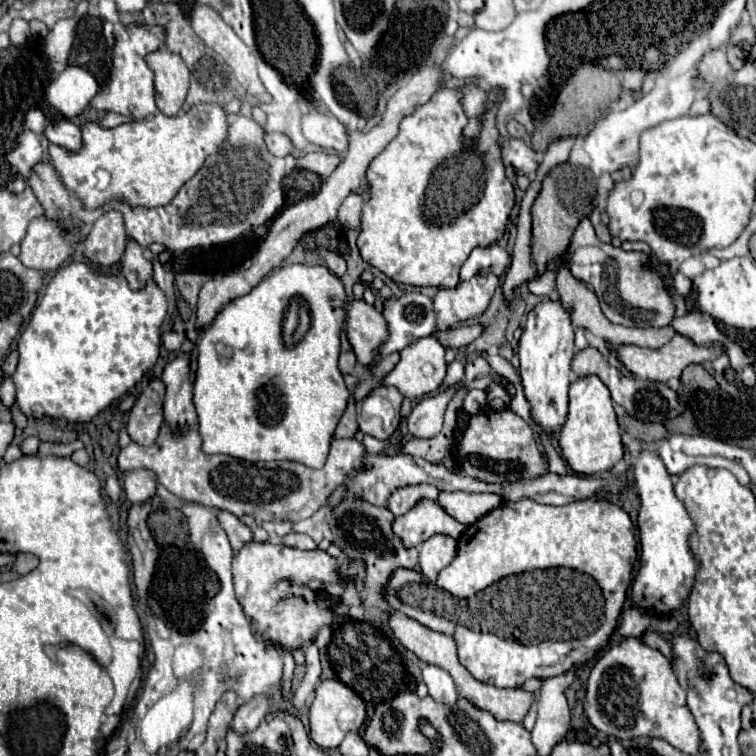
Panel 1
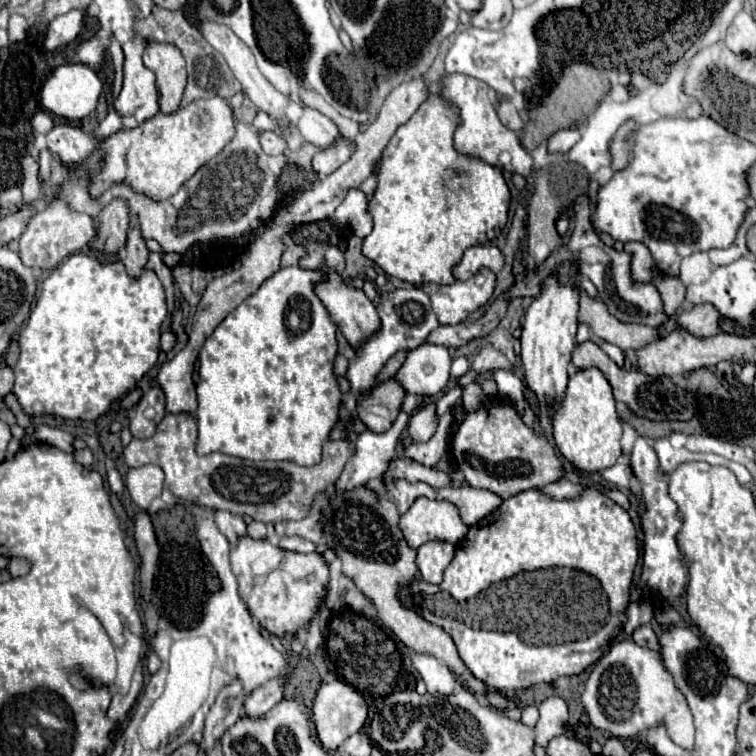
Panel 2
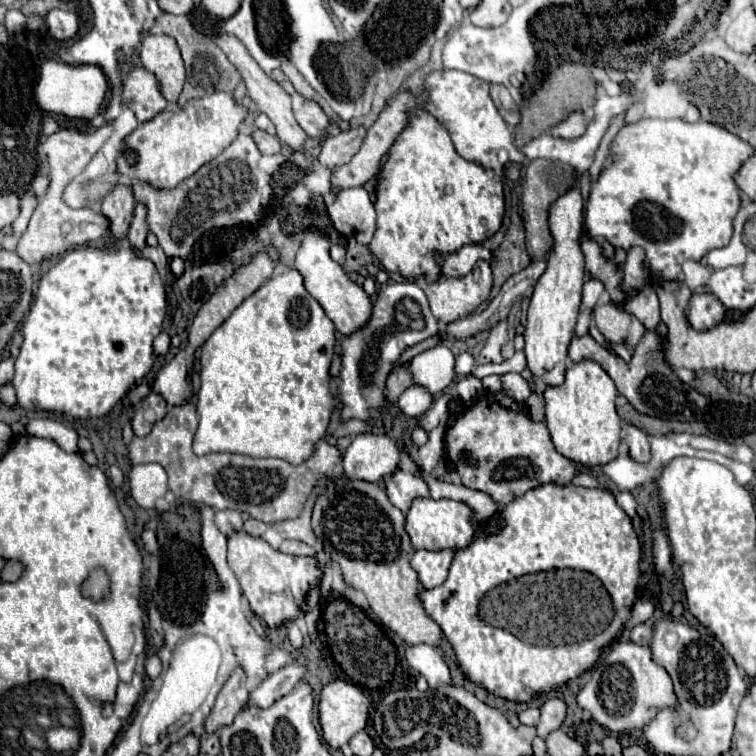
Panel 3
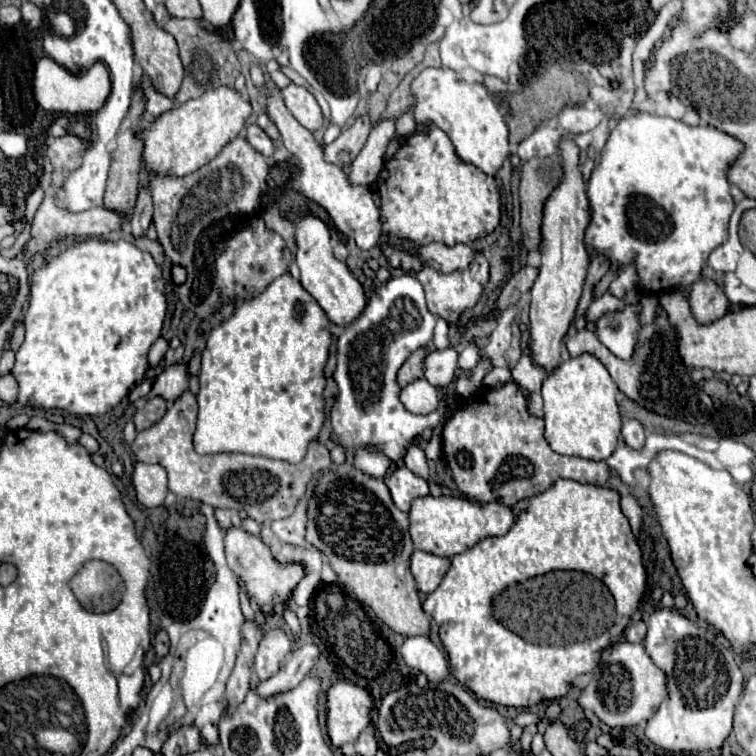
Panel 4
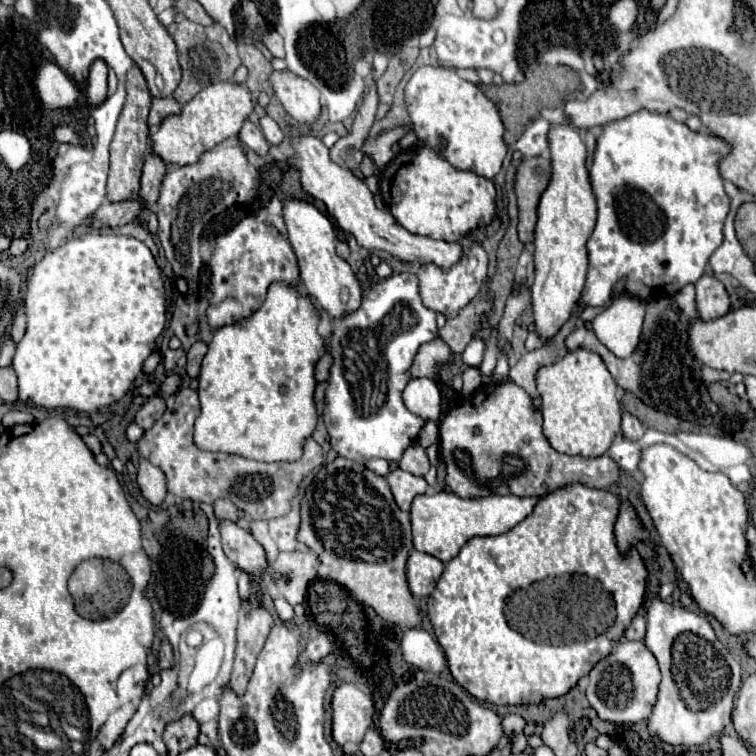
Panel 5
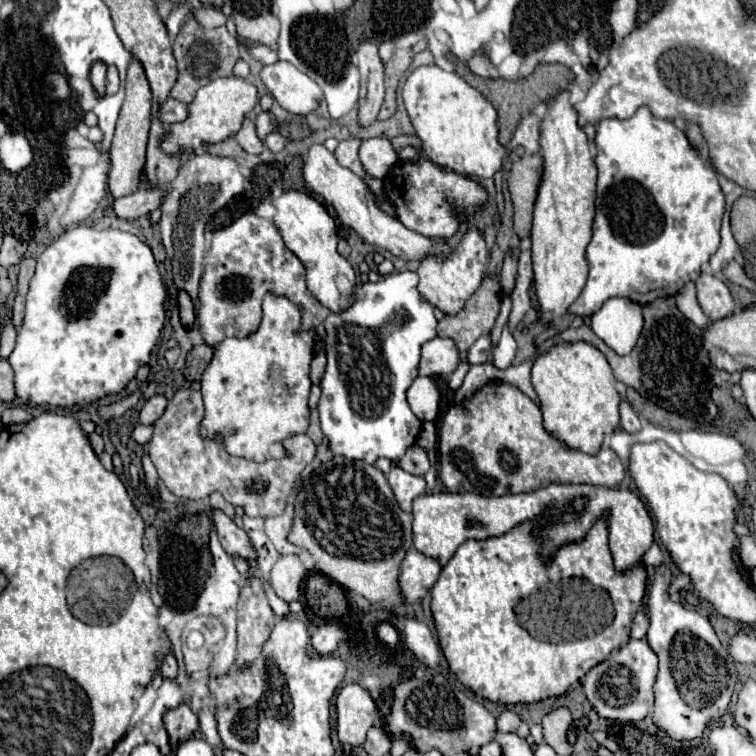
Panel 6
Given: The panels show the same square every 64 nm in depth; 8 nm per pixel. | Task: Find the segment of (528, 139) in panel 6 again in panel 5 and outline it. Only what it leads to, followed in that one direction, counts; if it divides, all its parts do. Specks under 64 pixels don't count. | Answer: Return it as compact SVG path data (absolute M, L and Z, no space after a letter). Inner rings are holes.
M536 118L528 130L520 136L520 140L514 144L514 150L522 154L522 158L532 158L532 156L542 156L548 152L548 132L550 132L550 122L544 118Z

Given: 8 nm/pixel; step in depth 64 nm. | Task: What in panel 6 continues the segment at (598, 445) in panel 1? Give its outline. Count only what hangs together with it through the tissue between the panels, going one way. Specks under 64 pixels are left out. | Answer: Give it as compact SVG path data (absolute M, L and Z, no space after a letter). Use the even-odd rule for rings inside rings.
M586 342L556 344L546 354L540 354L534 360L534 368L532 368L532 386L540 398L546 432L556 436L566 448L580 450L584 454L596 454L602 448L604 438L620 426L620 414L618 414L620 396L618 396L614 384L616 384L616 380L612 376L612 370L610 370L604 354Z

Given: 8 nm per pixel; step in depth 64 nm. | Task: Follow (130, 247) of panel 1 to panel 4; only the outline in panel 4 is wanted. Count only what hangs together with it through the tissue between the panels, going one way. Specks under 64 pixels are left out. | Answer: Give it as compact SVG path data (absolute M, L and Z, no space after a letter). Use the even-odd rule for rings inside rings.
M146 188L140 190L138 194L138 202L134 206L134 212L132 212L132 218L130 218L130 232L134 238L140 238L146 234L148 226L152 222L152 198L148 194Z

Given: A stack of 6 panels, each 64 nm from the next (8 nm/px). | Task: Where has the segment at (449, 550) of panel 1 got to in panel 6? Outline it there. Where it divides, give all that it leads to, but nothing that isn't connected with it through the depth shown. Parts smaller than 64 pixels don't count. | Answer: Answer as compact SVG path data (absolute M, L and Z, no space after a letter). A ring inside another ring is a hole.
M408 550L402 568L400 568L400 588L406 598L406 604L422 600L440 576L440 562L424 556L418 550Z

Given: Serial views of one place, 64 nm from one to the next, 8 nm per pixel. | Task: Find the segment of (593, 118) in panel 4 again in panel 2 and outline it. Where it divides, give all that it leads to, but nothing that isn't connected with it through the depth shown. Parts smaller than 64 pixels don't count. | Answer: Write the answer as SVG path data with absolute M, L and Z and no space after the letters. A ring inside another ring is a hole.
M568 128L568 130L560 130L554 136L550 136L548 140L548 154L566 154L574 144L578 142L578 128Z

